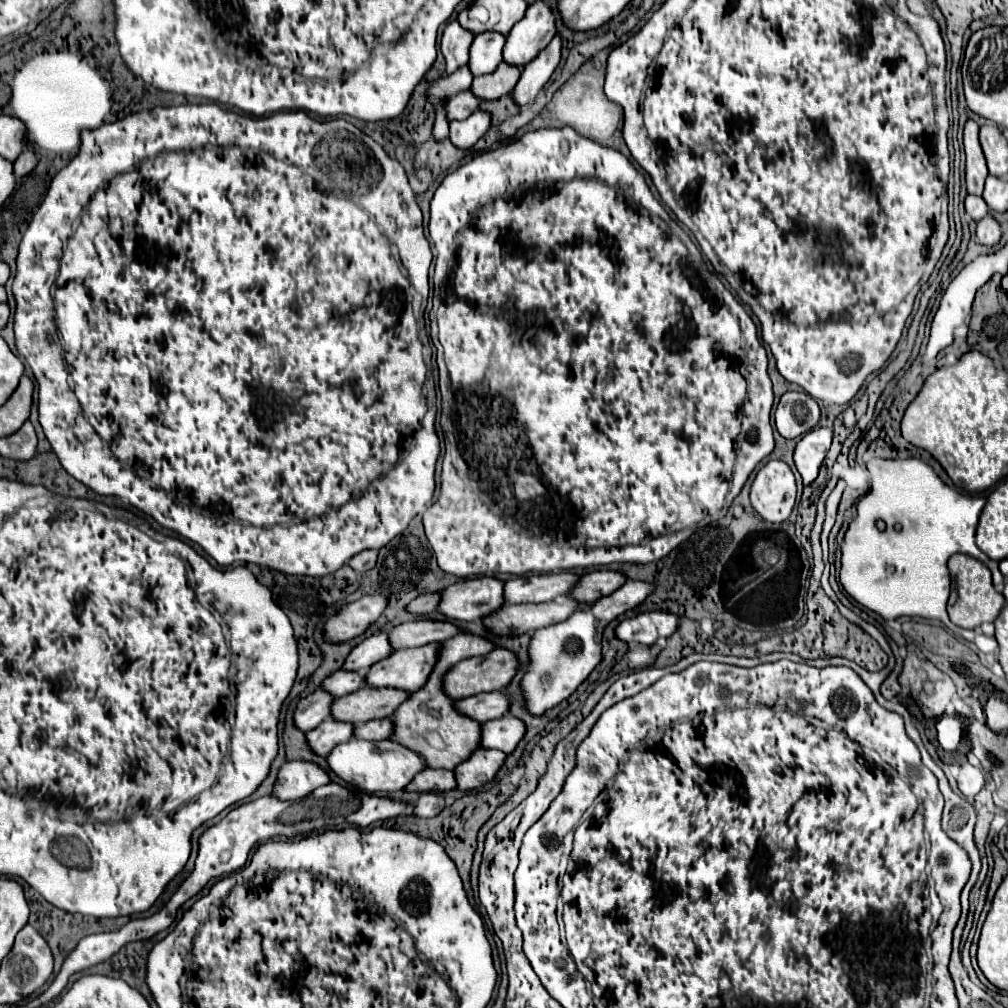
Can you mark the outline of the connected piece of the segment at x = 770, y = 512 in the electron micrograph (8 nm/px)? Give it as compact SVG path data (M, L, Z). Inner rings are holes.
M768 461L750 485L750 503L756 513L770 523L782 523L790 517L796 501L794 473L784 461Z

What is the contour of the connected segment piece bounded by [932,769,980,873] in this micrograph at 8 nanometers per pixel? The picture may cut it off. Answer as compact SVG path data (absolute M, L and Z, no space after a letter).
M932 769L932 773L938 777L940 791L946 799L944 813L942 813L942 829L950 839L954 839L958 845L962 845L968 851L968 857L972 861L972 873L978 873L980 871L980 855L978 855L978 849L976 849L974 837L972 837L972 829L976 823L976 811L968 801L960 799L952 791L948 779L942 775L940 769Z

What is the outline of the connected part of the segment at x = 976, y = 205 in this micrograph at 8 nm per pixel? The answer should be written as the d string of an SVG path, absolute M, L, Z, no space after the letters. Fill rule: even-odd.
M968 195L966 201L964 201L964 209L966 213L974 219L974 221L980 221L982 217L988 215L988 205L982 197L976 197L976 195Z

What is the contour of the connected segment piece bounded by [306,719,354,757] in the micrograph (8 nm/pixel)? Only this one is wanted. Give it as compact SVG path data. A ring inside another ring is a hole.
M326 719L322 725L318 725L316 729L312 729L312 731L306 733L308 747L310 747L316 755L320 755L320 757L328 757L328 753L330 753L336 745L352 739L352 737L350 737L350 729L354 729L354 725L342 725L340 721L330 721L330 719Z

